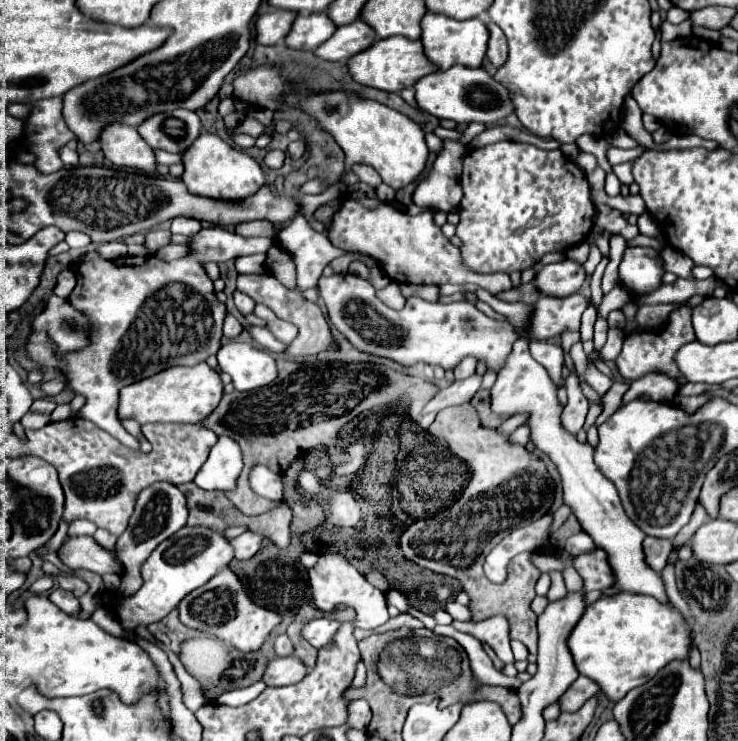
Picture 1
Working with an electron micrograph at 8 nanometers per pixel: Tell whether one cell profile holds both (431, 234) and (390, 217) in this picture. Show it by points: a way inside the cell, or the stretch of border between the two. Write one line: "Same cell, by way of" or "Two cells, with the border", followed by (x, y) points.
Same cell, by way of (420, 232)

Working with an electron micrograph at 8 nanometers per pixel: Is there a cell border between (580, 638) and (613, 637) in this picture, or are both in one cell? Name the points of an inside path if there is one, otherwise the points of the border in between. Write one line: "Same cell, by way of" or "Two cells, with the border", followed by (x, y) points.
Same cell, by way of (596, 636)

